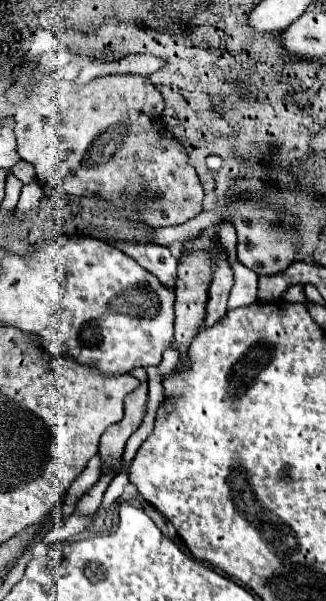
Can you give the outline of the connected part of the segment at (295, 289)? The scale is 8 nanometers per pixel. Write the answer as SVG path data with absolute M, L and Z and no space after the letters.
M293 285L287 289L283 296L283 300L286 302L304 302L307 300L306 294L304 292L304 286L302 285Z

